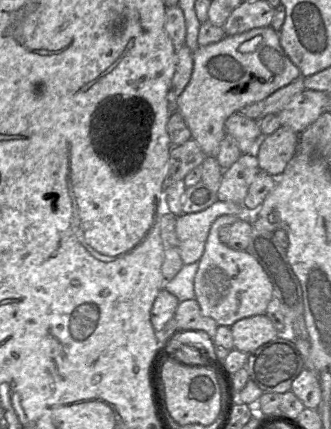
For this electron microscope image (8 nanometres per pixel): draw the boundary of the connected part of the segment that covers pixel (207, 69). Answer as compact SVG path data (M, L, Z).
M271 26L225 36L221 41L198 47L193 52L191 79L177 100L176 111L183 116L192 138L198 143L205 157L216 158L220 143L226 135L225 122L232 114L248 104L264 101L299 77L303 77L299 68L286 55L280 44L279 32Z

